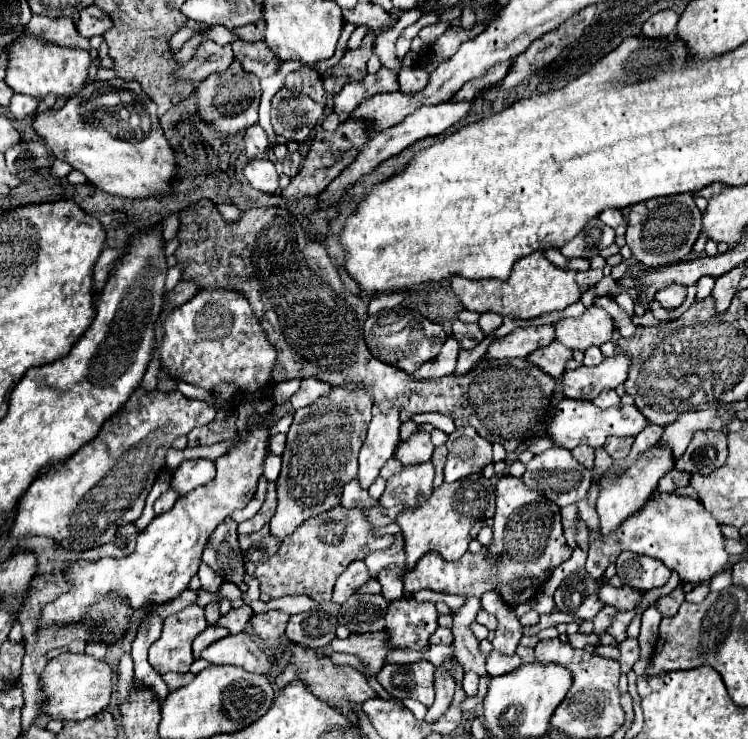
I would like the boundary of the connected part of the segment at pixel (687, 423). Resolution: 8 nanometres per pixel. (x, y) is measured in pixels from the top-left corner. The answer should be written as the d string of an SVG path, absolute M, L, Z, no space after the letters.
M708 408L702 412L686 412L666 428L666 432L662 434L662 438L656 446L670 448L672 456L678 458L680 454L684 454L684 450L688 448L688 444L696 432L710 430L710 428L720 430L720 420L714 416L714 408Z

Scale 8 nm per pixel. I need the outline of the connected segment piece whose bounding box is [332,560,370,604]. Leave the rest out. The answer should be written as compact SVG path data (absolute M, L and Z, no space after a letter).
M362 560L352 562L352 564L350 564L342 574L340 574L340 578L338 578L336 586L334 586L332 602L344 604L344 602L352 596L354 588L362 586L362 584L368 582L368 580L370 580L370 576L366 576L366 566L362 564Z

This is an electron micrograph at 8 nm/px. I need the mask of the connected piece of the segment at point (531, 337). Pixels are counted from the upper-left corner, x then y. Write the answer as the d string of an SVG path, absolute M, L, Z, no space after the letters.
M554 324L548 326L530 326L530 328L516 328L514 332L498 338L490 344L488 356L490 358L526 358L536 348L542 348L554 340Z

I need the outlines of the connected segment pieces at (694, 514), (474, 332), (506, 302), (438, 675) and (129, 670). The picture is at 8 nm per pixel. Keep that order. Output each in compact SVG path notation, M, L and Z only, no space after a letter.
M654 492L650 504L642 514L630 516L614 536L602 536L590 532L590 550L586 560L586 572L592 578L600 578L610 562L618 558L620 552L630 550L634 554L646 554L662 560L672 572L678 572L682 582L702 584L712 580L718 572L726 570L730 564L730 554L724 548L724 534L714 516L694 498L682 498L676 494Z
M456 320L452 324L452 334L456 336L456 340L462 344L462 348L472 350L474 346L478 346L484 340L484 332L480 330L478 324L464 324L460 320Z
M542 252L528 254L520 258L512 274L506 282L502 280L468 280L462 276L452 276L450 284L456 296L460 296L462 304L470 312L496 312L500 316L510 318L536 318L554 310L564 310L566 306L580 300L580 288L576 284L576 272L574 270L560 270L552 266Z
M438 666L436 672L434 672L434 688L436 688L436 700L434 704L428 708L428 714L426 714L426 720L428 722L434 722L438 720L438 716L442 716L446 712L446 708L450 706L450 700L454 696L454 678L452 674L444 668L444 666Z
M126 652L118 662L118 680L116 680L116 692L114 692L114 698L118 704L126 700L126 696L130 694L132 682L134 682L134 666L132 666L130 652Z

